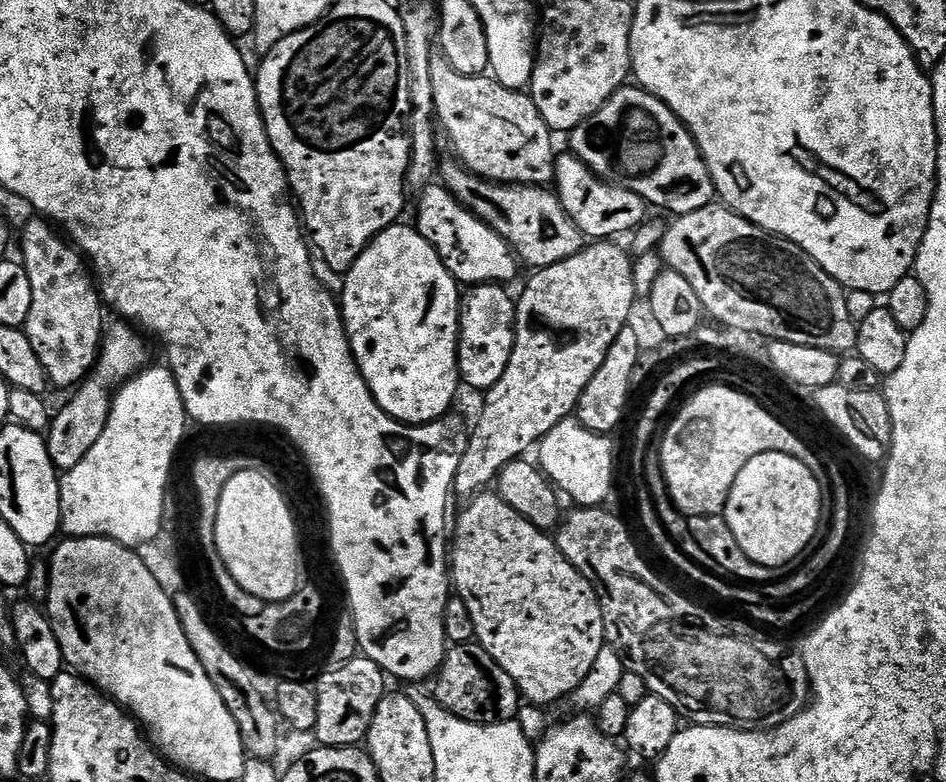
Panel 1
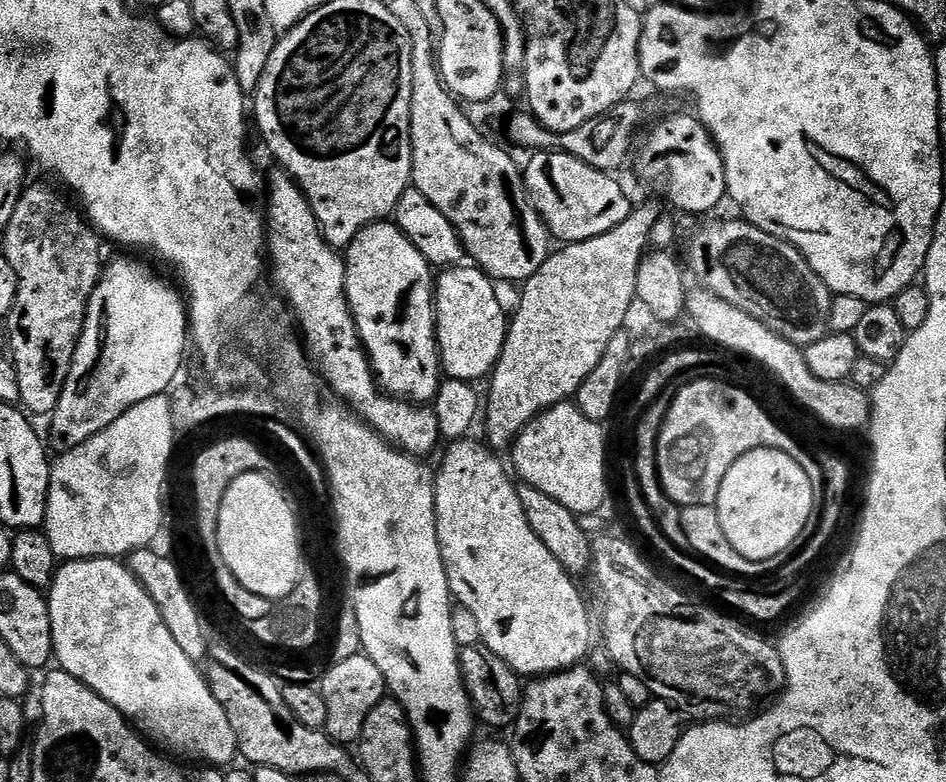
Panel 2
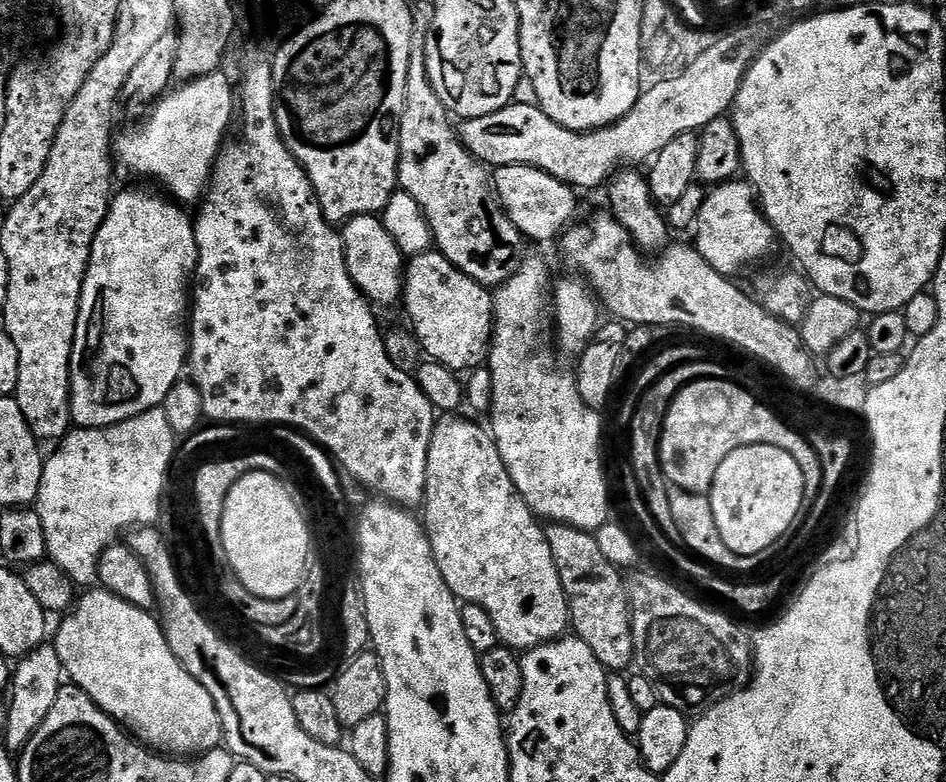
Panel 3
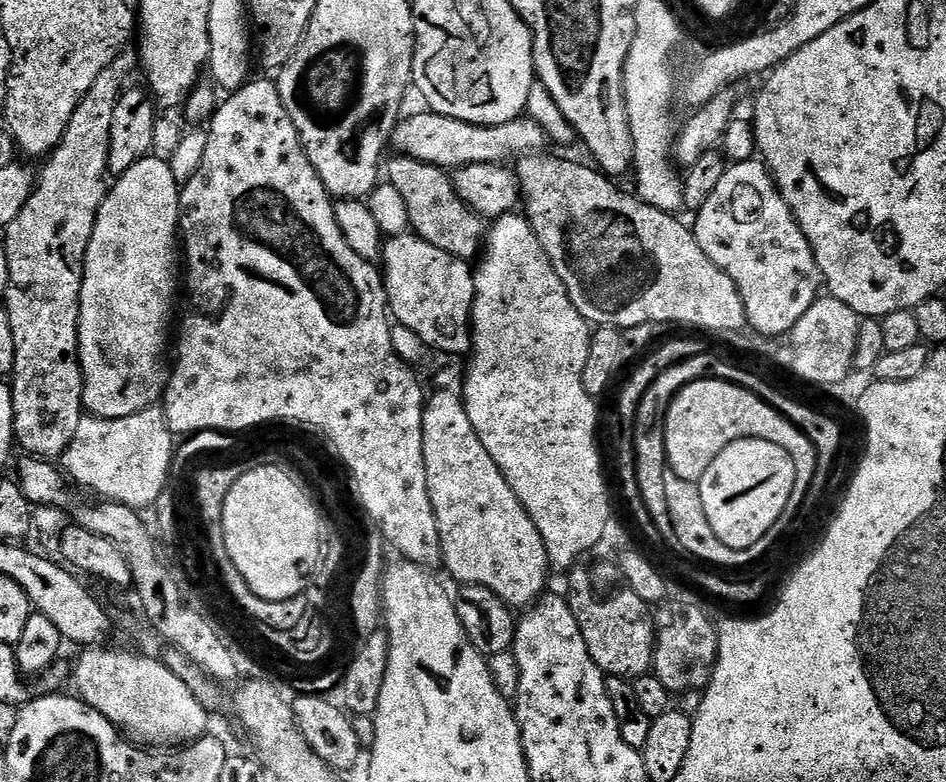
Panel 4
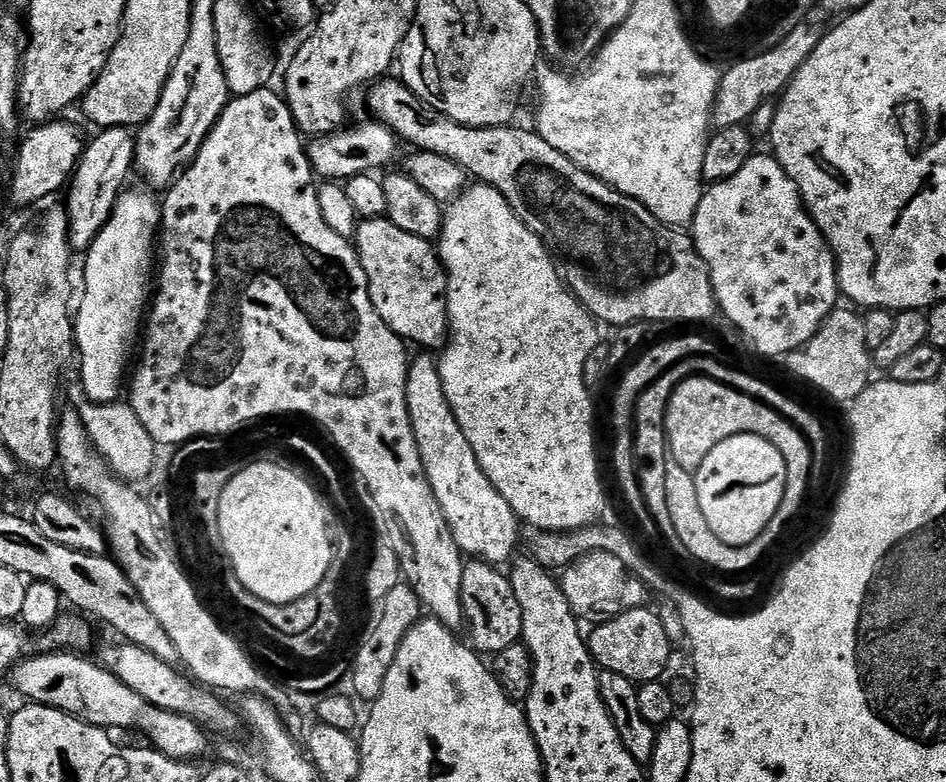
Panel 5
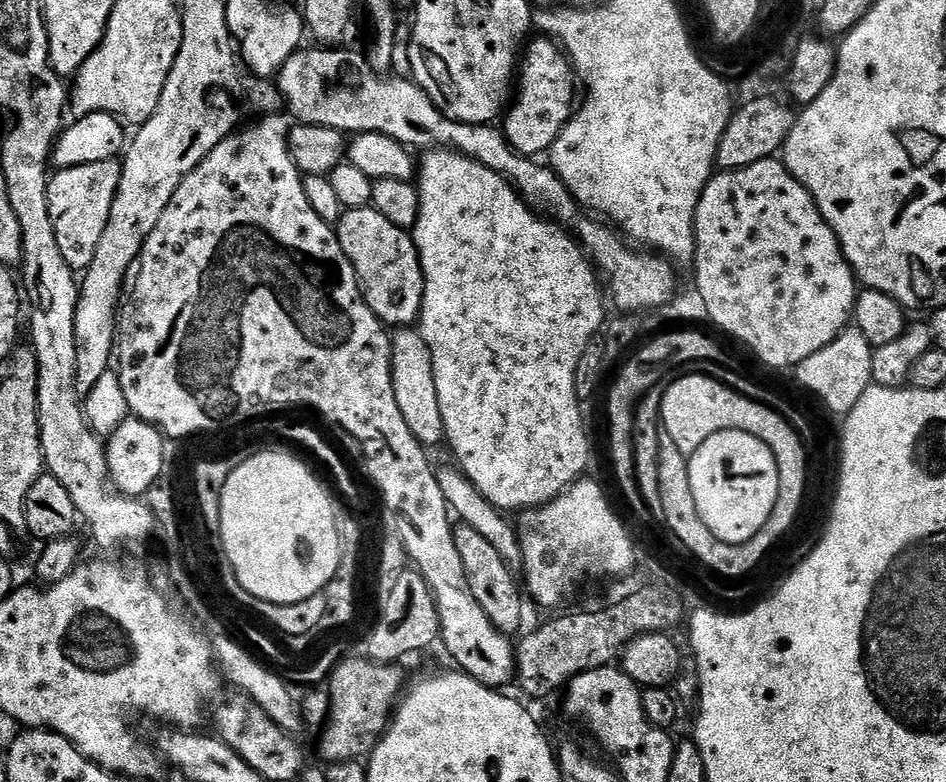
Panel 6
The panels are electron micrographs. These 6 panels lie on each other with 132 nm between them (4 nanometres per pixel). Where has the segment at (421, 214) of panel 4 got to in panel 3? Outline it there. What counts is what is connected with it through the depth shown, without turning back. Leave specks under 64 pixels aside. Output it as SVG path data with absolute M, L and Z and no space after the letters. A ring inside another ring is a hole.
M413 43L410 50L410 70L406 70L406 102L402 102L400 115L396 171L398 188L399 191L410 194L410 198L414 198L418 206L422 206L422 214L432 231L435 251L442 253L454 266L458 266L458 270L474 278L474 282L483 284L489 290L495 290L519 270L526 255L526 240L500 207L489 169L469 154L464 143L460 141L454 124L452 128L450 113L442 106L436 88L428 77L429 67L424 55L424 44Z

